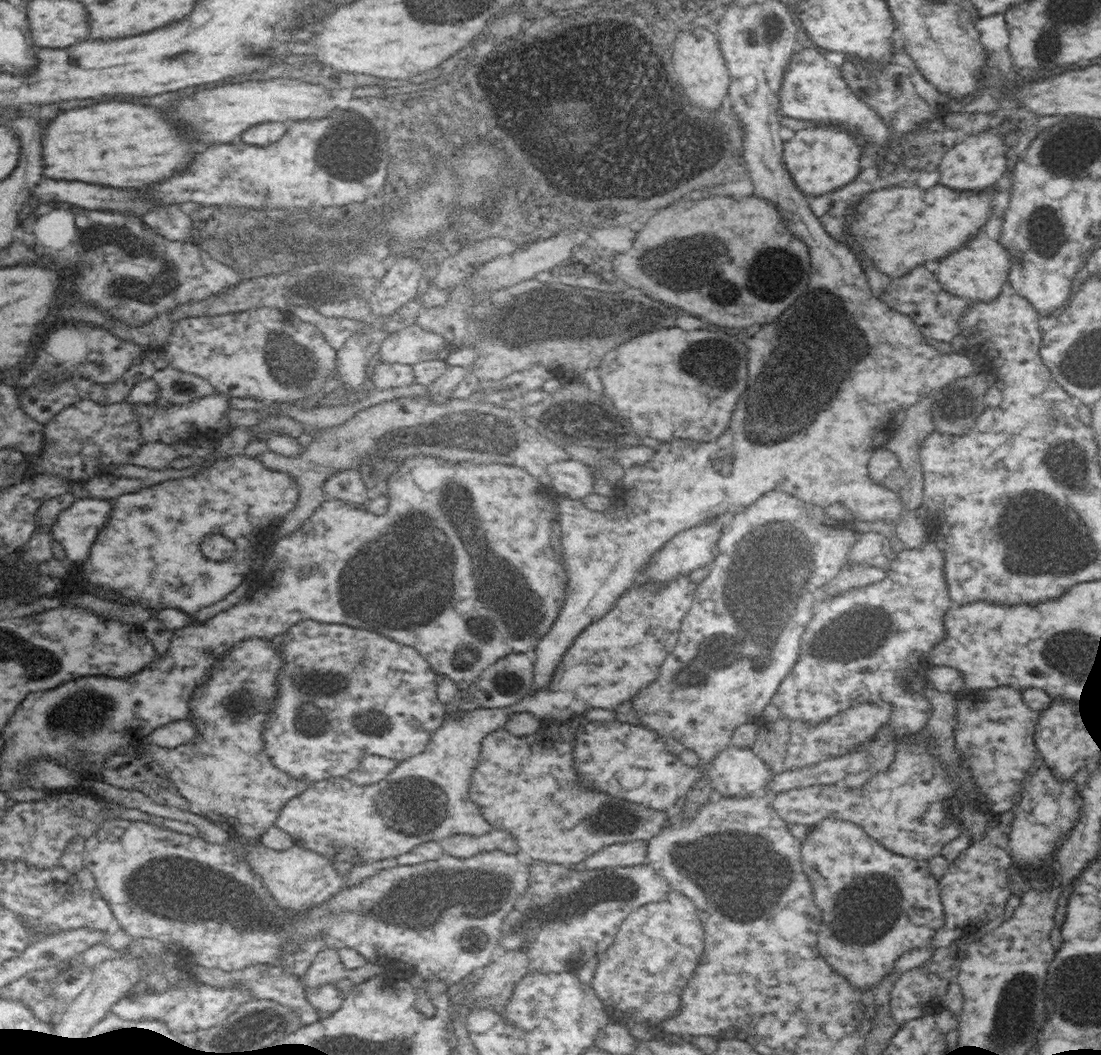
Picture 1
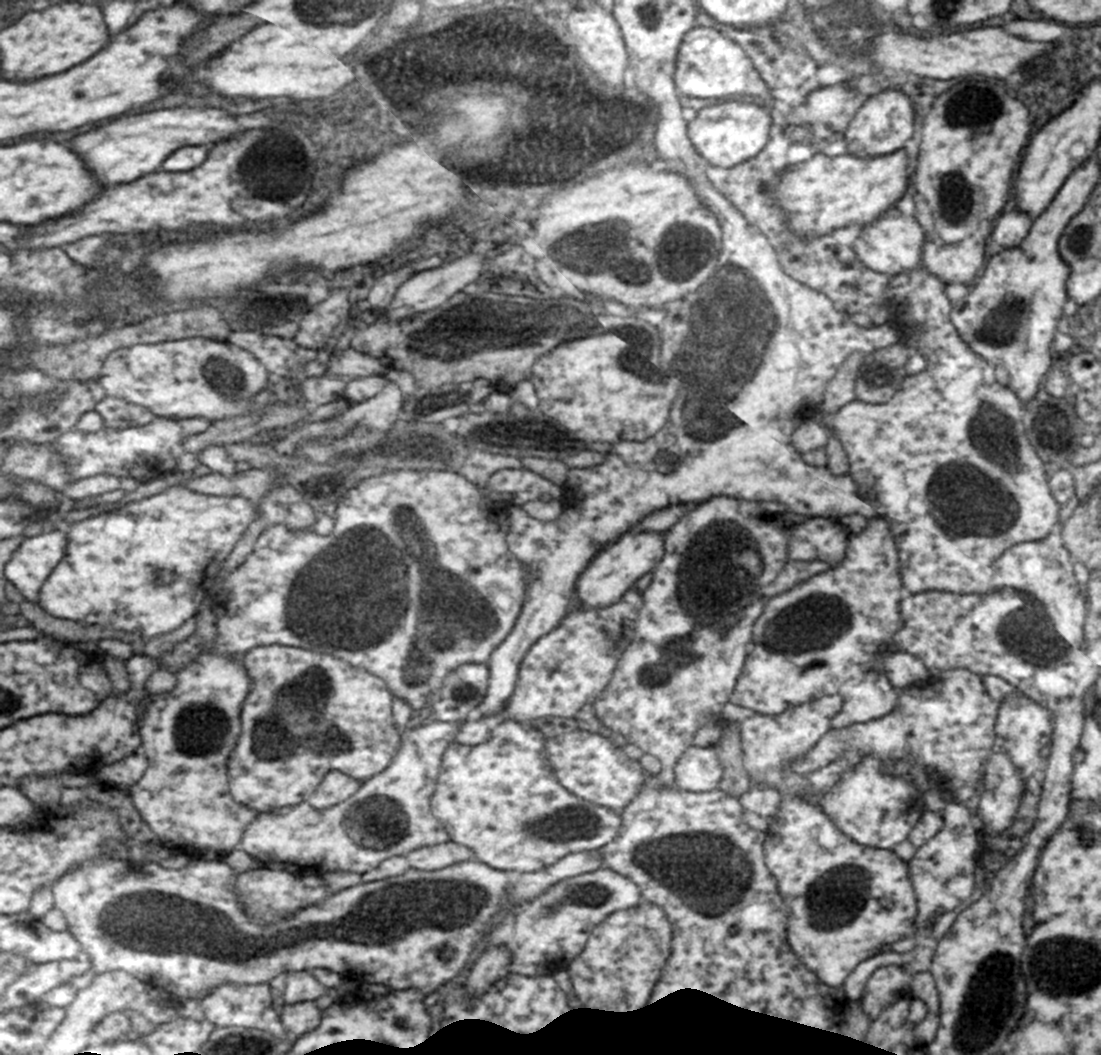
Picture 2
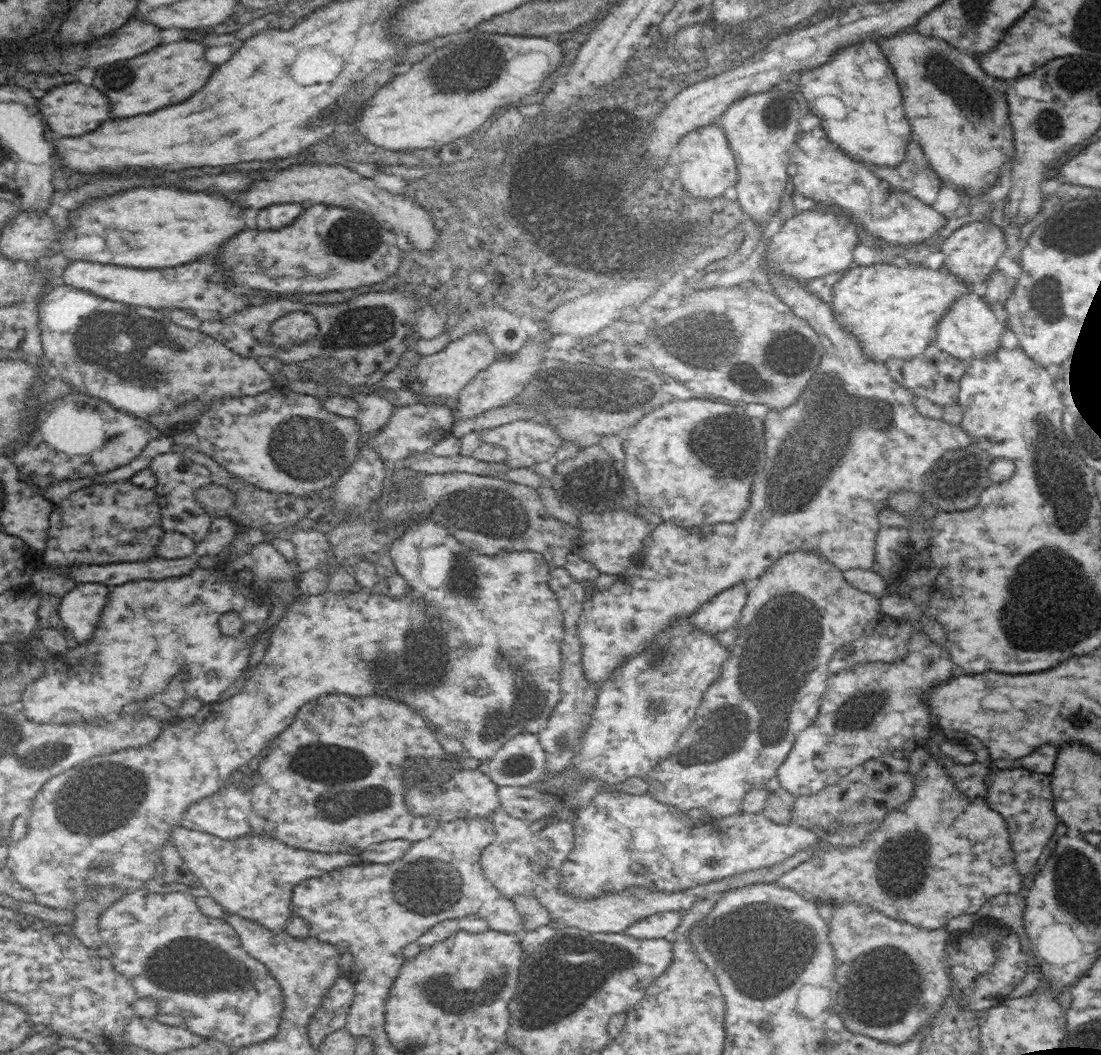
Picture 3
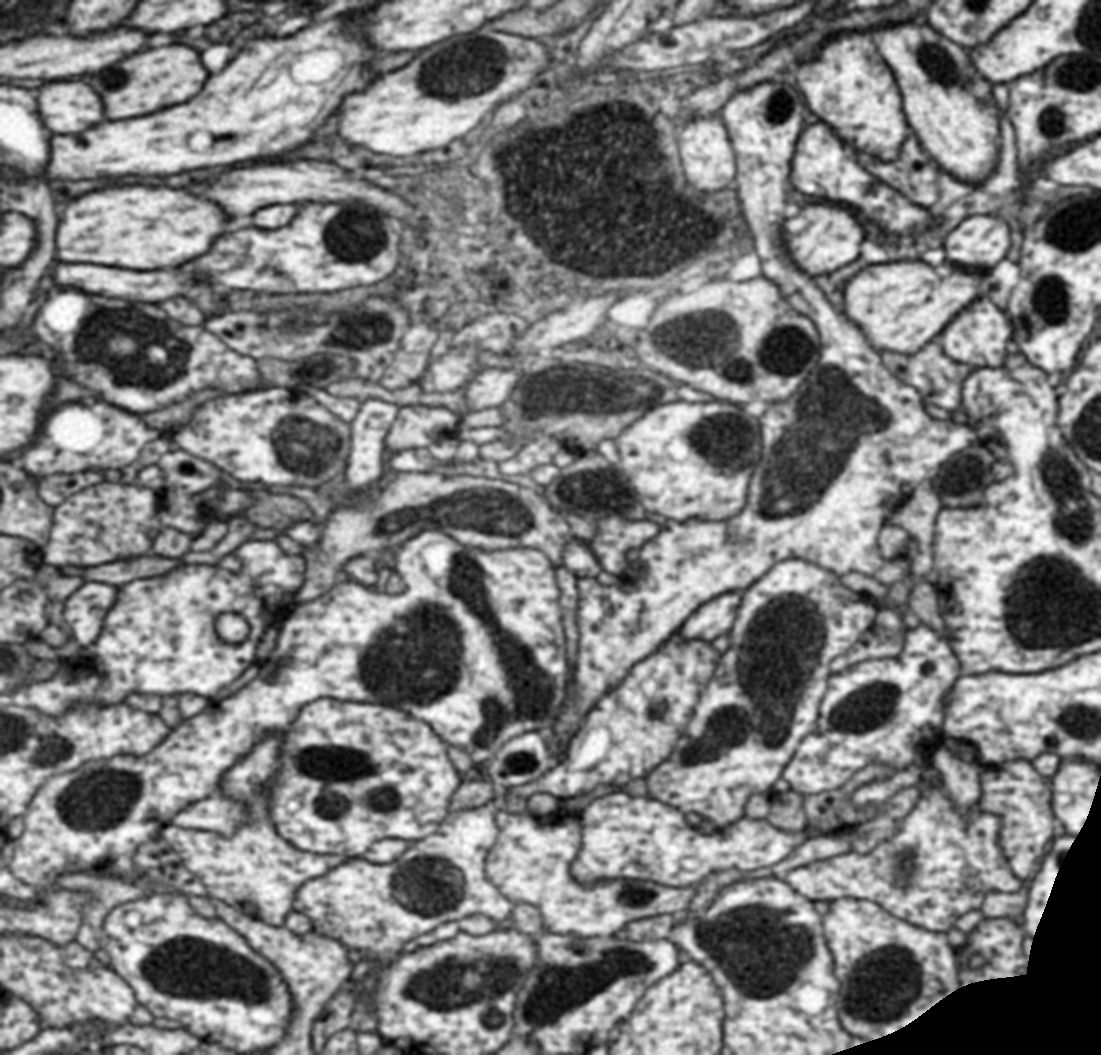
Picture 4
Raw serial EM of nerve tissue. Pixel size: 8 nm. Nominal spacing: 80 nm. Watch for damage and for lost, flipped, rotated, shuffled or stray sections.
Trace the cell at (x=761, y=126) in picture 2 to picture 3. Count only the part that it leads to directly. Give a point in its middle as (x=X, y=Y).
(x=814, y=244)

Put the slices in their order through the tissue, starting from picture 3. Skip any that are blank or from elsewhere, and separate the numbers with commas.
3, 4, 1, 2

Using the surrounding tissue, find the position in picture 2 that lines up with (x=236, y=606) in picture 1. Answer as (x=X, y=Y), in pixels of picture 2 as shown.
(x=187, y=634)

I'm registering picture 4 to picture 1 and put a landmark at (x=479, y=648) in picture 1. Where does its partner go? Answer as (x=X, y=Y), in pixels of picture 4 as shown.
(x=495, y=726)

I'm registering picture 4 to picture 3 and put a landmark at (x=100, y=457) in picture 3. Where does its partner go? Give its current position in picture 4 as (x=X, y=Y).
(x=100, y=457)

